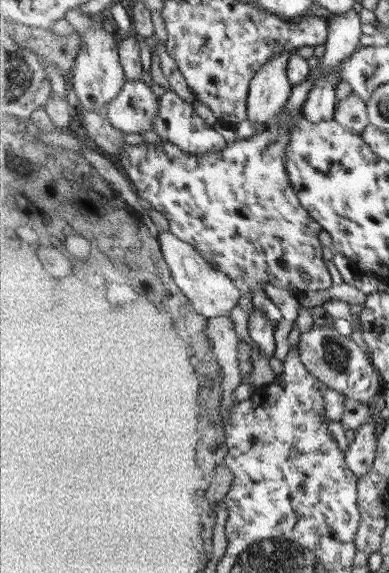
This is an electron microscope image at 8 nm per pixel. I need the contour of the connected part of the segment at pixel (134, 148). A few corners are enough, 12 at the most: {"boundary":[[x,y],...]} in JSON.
{"boundary":[[321,72],[258,136],[119,157],[242,296],[332,286],[286,167]]}

